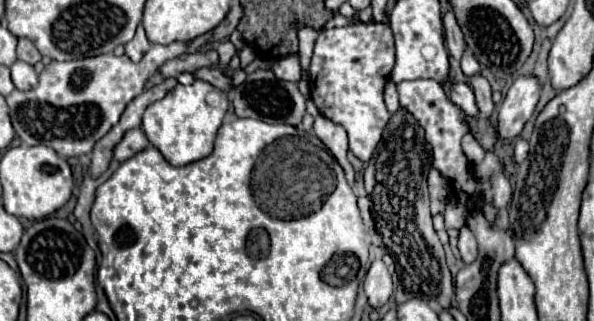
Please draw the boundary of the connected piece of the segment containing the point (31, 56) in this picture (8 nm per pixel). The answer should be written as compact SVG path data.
M20 38L20 40L18 40L18 50L16 50L16 54L18 54L18 60L28 62L28 64L36 64L36 62L42 60L40 52L36 50L36 46L34 46L28 38Z

